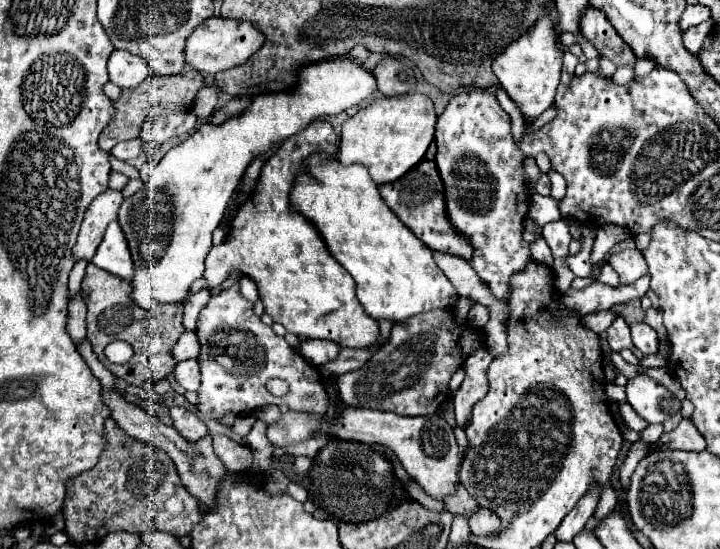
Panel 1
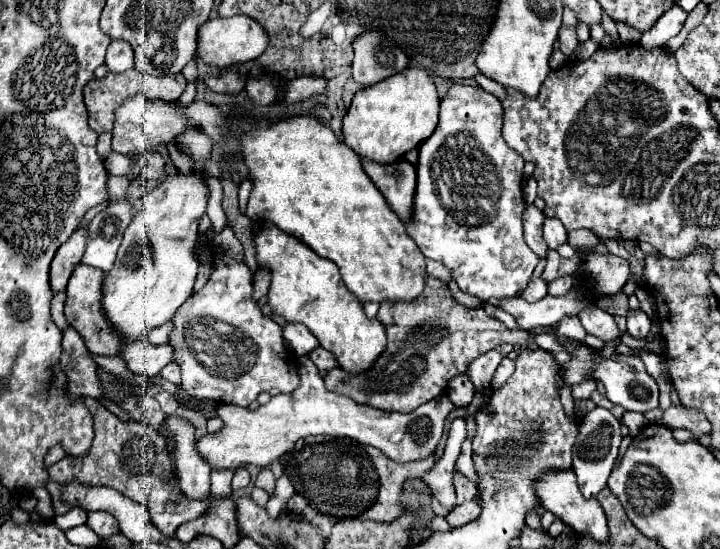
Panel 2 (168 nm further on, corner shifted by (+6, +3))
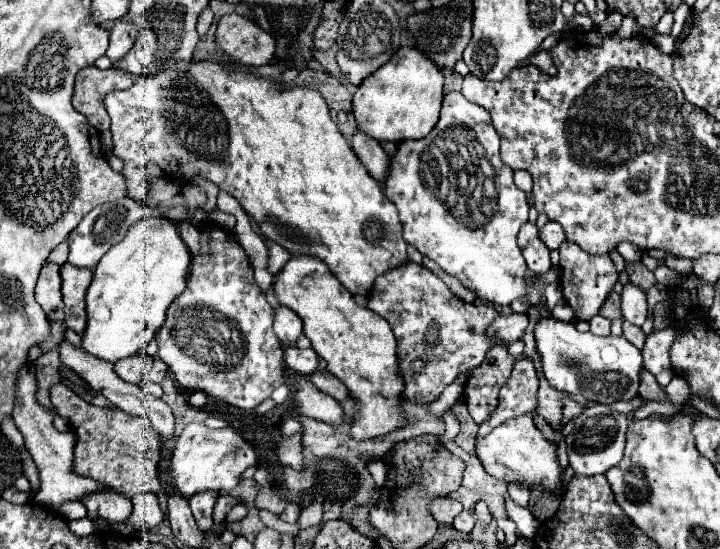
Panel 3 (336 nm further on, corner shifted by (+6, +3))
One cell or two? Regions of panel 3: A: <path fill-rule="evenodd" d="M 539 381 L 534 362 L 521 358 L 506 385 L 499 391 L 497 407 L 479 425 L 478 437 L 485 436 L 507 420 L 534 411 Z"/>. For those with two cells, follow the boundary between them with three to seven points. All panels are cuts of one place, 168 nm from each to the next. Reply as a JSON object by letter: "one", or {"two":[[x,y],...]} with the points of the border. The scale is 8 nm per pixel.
{"A":"one"}

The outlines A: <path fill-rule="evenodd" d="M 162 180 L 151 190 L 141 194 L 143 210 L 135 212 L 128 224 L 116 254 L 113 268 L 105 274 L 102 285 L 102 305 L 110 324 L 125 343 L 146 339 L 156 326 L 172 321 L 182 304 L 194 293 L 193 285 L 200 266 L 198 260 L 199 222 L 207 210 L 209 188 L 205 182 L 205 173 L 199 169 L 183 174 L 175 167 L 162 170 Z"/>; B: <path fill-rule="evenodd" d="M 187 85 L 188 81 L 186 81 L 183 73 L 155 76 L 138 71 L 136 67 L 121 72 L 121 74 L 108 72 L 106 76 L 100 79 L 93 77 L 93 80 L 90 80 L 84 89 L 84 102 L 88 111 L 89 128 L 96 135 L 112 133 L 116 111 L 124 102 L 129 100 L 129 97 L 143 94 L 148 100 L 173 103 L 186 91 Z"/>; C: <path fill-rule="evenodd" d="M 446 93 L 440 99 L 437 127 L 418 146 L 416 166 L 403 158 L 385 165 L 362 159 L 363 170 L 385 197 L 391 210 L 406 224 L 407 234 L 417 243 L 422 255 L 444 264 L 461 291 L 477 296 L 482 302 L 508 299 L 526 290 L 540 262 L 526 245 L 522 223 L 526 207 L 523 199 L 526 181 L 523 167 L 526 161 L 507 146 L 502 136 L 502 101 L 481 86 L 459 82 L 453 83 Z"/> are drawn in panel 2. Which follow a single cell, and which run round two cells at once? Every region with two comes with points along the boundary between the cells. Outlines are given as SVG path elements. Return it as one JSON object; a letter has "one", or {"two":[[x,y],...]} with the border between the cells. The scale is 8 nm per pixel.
{"A":"one","B":"one","C":{"two":[[416,166],[416,189],[413,193],[413,211],[411,219],[406,225]]}}

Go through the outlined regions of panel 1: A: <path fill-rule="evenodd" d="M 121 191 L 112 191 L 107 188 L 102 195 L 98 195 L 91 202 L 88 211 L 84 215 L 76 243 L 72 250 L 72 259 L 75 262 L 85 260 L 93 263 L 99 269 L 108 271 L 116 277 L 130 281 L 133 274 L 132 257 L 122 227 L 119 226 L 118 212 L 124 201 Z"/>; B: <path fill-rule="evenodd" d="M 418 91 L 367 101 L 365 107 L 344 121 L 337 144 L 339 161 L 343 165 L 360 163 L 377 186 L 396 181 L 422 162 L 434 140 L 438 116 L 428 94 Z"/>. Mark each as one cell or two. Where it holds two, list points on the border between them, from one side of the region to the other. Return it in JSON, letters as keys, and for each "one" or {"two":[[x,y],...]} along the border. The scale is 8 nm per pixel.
{"A":{"two":[[117,220],[114,219],[106,227],[90,261]]},"B":"one"}

